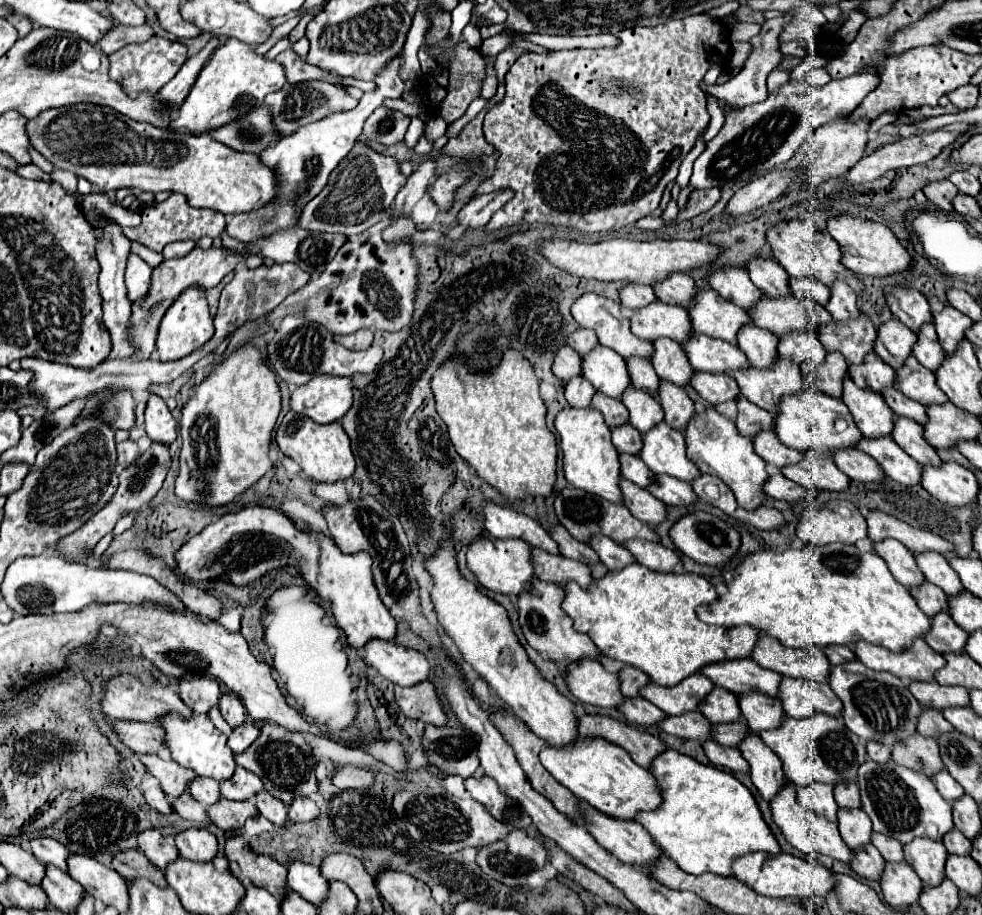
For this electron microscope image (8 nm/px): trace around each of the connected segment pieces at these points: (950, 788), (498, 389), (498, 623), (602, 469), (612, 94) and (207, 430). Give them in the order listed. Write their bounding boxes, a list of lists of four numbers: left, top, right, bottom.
[[858,761,964,845],[430,349,558,503],[424,519,578,747],[554,407,624,503],[474,13,730,233],[176,345,280,507]]

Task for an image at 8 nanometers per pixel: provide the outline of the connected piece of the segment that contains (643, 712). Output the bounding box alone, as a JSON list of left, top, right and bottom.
[620,697,668,727]

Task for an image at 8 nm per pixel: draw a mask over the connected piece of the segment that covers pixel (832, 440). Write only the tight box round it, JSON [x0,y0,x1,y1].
[774,387,862,457]

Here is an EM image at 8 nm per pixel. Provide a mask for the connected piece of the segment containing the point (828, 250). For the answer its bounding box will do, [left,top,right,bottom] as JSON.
[768,221,864,295]

